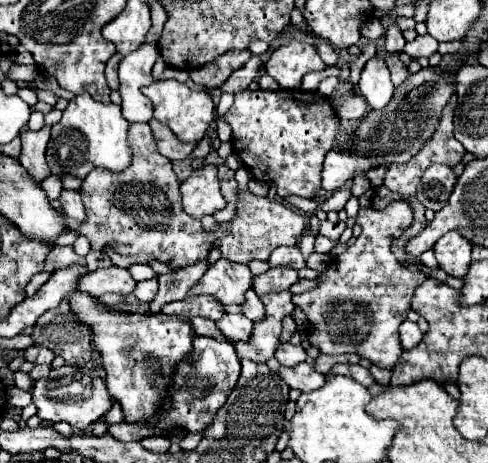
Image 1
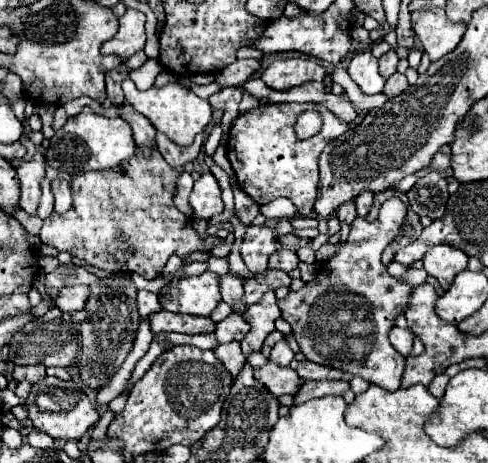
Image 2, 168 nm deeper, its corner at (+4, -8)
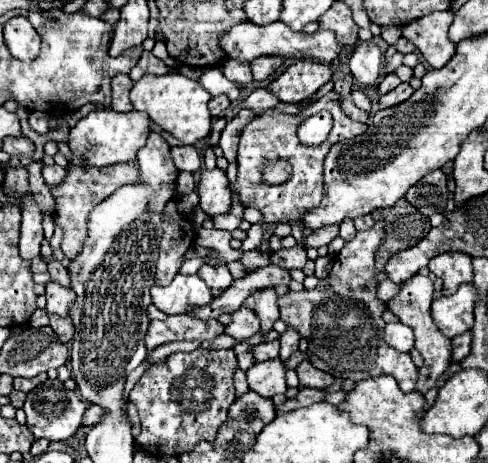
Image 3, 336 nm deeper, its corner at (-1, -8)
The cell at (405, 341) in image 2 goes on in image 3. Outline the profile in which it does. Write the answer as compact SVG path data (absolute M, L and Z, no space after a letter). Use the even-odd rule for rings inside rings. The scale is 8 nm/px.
M402 322L386 324L384 326L384 342L400 352L410 352L414 348L414 332L410 326L404 326Z

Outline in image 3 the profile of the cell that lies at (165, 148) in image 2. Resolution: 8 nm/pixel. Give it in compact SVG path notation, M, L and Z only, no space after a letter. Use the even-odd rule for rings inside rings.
M180 146L172 148L172 160L178 170L182 172L198 172L200 170L200 158L194 146Z

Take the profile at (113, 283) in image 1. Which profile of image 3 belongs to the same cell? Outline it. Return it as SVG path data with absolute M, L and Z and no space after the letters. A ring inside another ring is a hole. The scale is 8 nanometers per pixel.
M48 282L46 284L46 312L48 314L58 314L58 316L66 316L68 308L72 304L72 300L76 298L74 292L70 288L64 288L56 282Z

